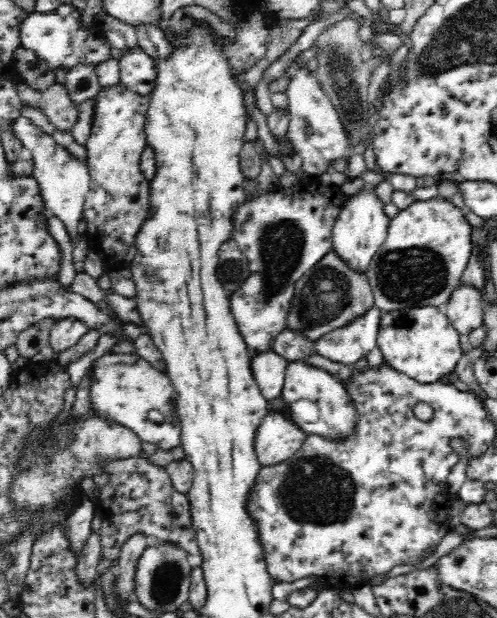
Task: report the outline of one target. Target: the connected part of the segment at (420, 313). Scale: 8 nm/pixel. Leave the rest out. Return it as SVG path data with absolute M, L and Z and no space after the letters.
M434 306L383 313L380 331L377 331L377 346L381 349L384 363L418 383L438 382L445 375L449 376L464 355L459 331L450 323L444 309Z

